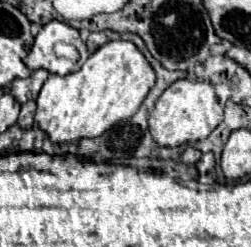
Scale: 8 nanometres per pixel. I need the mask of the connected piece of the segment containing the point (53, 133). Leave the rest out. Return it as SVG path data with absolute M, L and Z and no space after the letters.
M107 42L87 58L81 70L67 76L49 74L37 98L35 122L53 142L95 138L119 120L131 118L153 84L155 70L133 42Z

